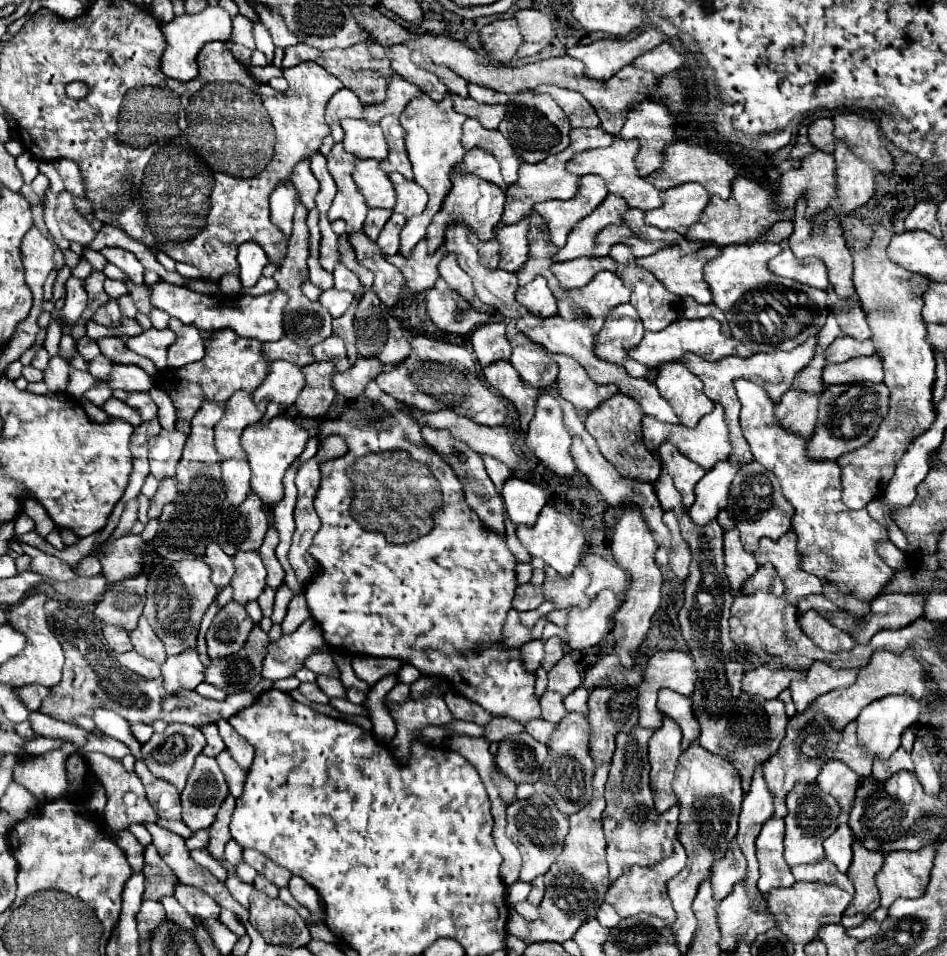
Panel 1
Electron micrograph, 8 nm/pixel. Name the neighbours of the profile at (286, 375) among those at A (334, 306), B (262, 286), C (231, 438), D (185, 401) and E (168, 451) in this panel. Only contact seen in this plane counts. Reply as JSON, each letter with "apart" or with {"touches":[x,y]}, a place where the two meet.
{"A":"apart","B":"apart","C":{"touches":[258,399]},"D":{"touches":[264,378]},"E":"apart"}

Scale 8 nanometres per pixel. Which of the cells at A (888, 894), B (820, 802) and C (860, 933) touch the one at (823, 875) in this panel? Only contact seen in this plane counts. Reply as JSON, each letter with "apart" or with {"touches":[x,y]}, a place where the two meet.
{"A":"apart","B":{"touches":[807,862]},"C":"apart"}

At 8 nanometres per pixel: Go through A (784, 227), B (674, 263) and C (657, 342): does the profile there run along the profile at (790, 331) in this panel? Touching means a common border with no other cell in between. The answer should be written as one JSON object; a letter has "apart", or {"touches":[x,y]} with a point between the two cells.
{"A":{"touches":[772,241]},"B":{"touches":[704,277]},"C":{"touches":[744,343]}}

